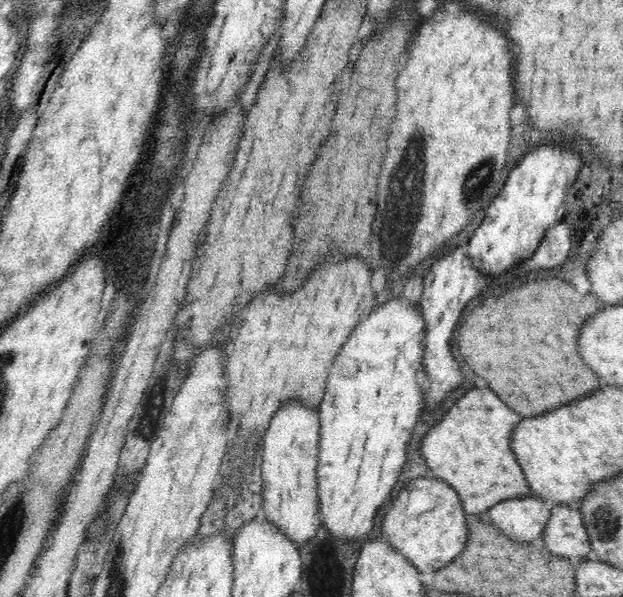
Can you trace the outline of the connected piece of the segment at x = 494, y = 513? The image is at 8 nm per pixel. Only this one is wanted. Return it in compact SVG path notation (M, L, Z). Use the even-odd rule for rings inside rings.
M524 495L495 505L486 517L496 522L502 532L519 543L545 548L543 532L553 504L536 495Z

